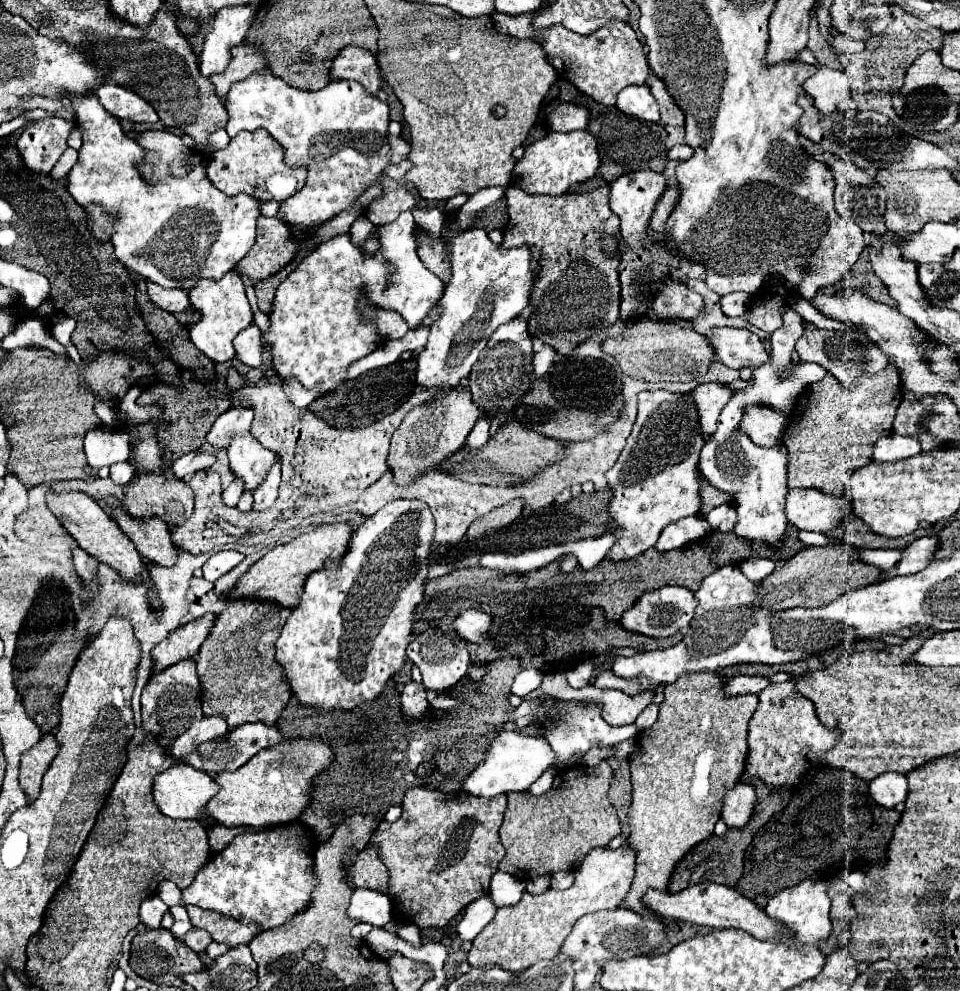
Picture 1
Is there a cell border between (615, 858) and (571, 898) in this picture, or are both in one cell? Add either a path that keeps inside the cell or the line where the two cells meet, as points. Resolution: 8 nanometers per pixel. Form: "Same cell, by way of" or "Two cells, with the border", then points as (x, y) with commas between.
Same cell, by way of (598, 885)

